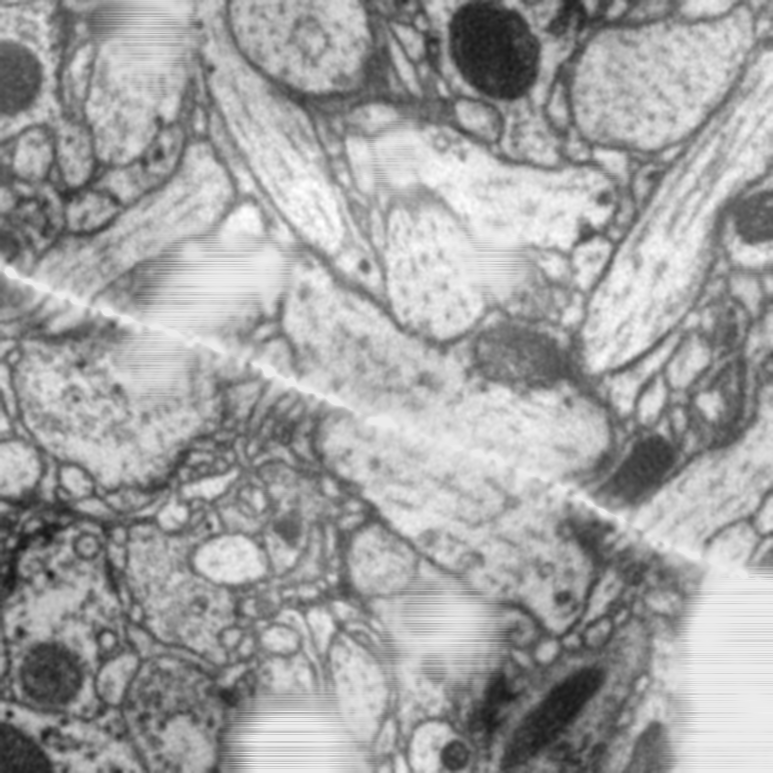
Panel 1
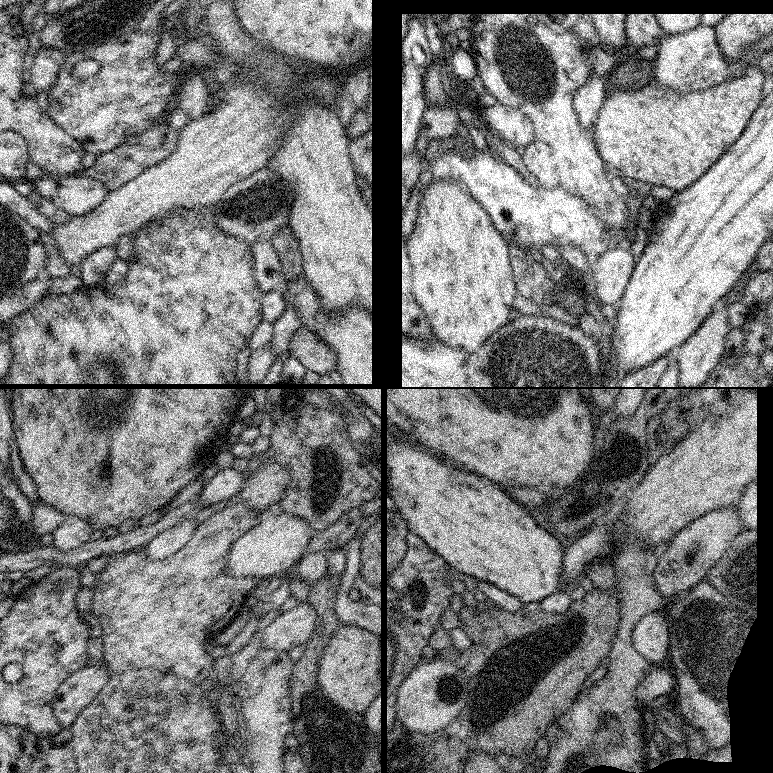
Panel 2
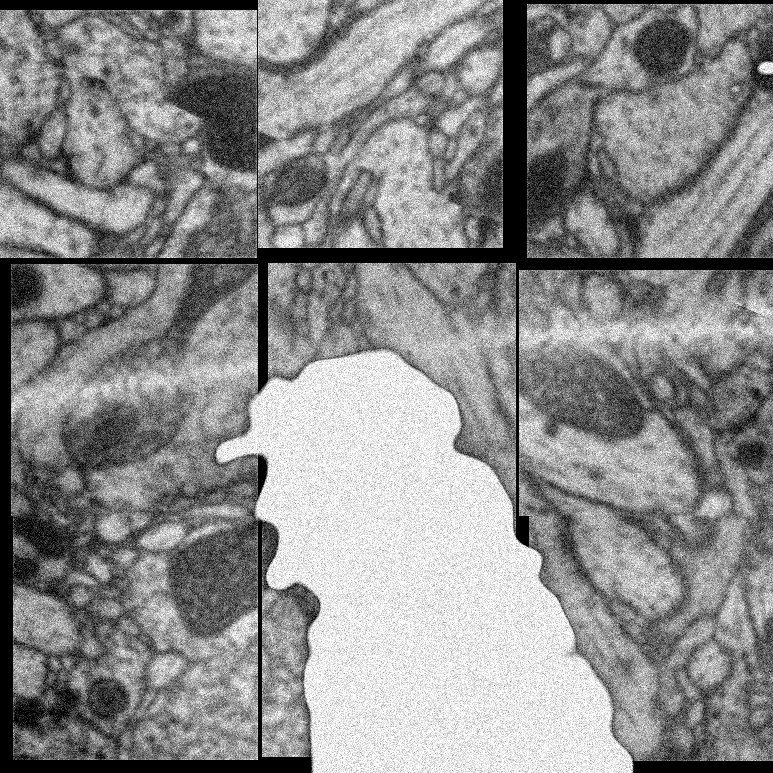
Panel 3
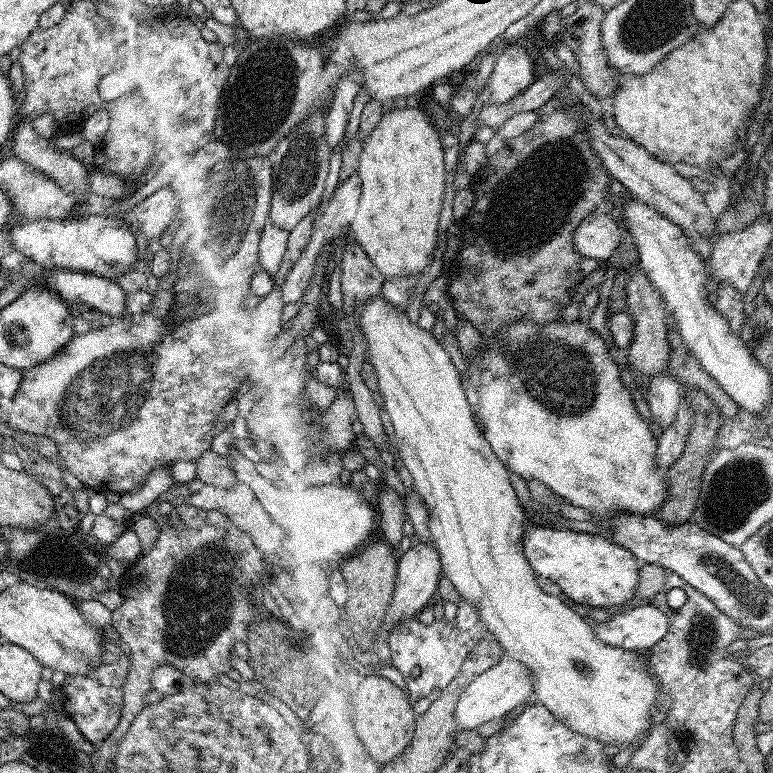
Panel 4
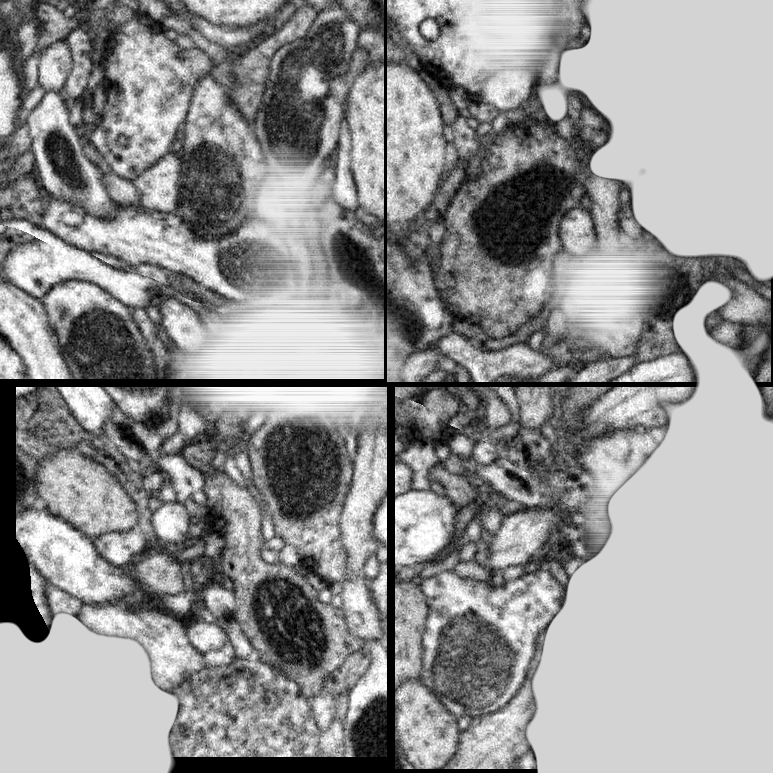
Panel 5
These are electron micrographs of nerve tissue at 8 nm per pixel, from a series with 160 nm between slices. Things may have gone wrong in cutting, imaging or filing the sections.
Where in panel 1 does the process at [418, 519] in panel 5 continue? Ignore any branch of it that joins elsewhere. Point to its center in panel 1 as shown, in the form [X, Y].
[237, 560]

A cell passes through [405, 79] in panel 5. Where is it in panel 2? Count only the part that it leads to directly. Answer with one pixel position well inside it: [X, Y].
[463, 273]

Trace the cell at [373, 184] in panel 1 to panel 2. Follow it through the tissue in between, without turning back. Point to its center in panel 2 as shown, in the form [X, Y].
[409, 99]

